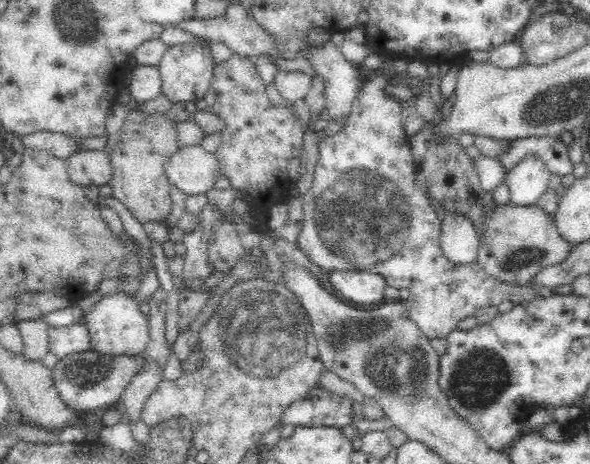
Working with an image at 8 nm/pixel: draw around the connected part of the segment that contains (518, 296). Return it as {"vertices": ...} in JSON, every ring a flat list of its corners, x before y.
{"vertices":[[382,75,372,77,370,81,363,80,341,131,319,143,312,189,304,197,304,221,297,236,297,248,325,272,376,272,386,278,388,286,398,289,409,287,411,294,403,302,410,318,431,340,448,337,458,327,458,321,475,315,479,309,498,307,505,302,510,302,512,306,524,306,542,299,541,293,532,288,530,283,520,285,501,282,488,275,477,261,456,265,444,257,441,248,442,222,416,185,420,164,416,164,412,158,409,136,402,125,401,113,405,103,391,96,387,86]]}

